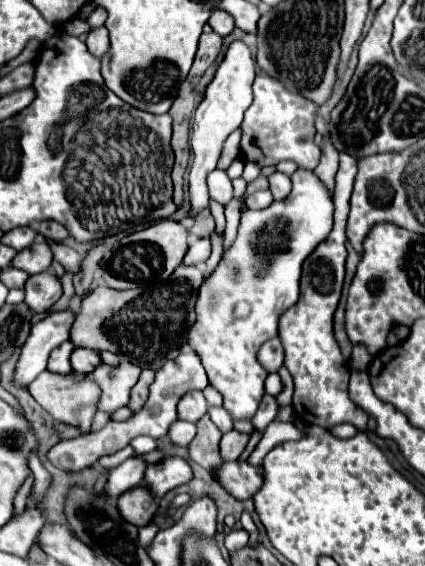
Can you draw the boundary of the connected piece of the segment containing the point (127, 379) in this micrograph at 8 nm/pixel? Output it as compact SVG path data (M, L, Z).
M128 360L118 362L116 366L106 366L100 364L92 372L84 376L76 376L78 380L90 380L100 386L100 400L98 400L98 410L104 412L108 418L122 408L128 406L130 400L130 390L138 382L142 368L136 364L130 364Z

